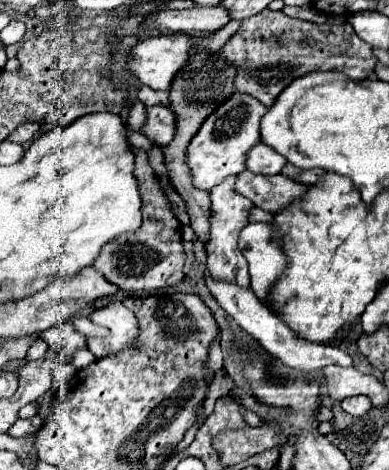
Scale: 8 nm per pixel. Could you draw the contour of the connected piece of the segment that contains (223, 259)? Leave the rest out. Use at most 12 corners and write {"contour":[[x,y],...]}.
{"contour":[[236,177],[210,189],[208,269],[250,287],[238,235],[252,201]]}

